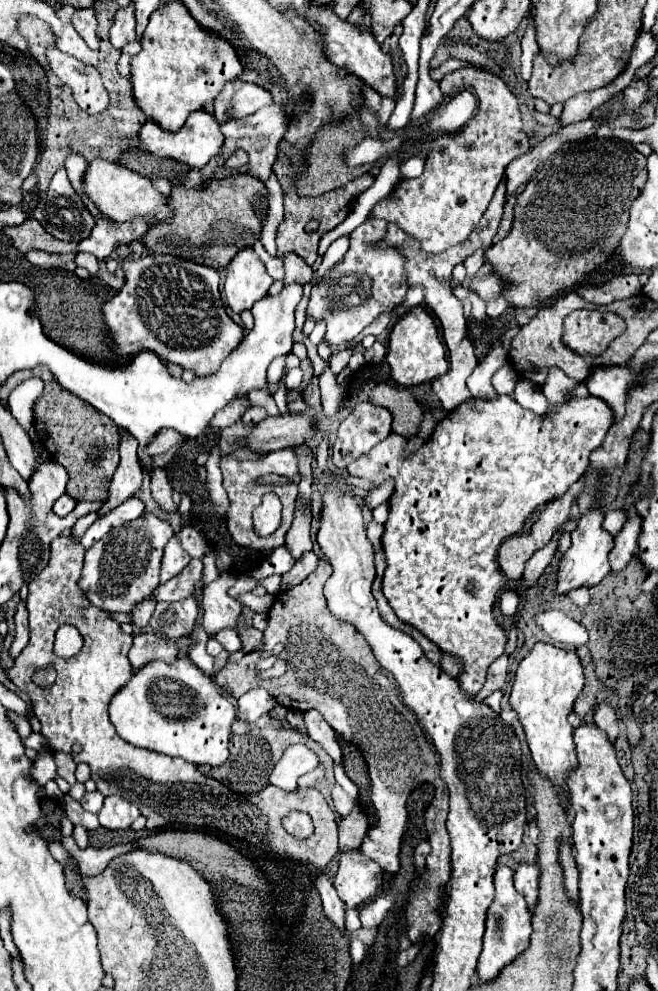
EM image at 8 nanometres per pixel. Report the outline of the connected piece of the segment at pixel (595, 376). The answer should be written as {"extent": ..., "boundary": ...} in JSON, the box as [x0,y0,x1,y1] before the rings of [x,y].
{"extent":[586,366,638,420],"boundary":[[[600,366],[590,374],[586,386],[592,396],[606,400],[614,410],[616,420],[620,420],[624,416],[624,402],[628,396],[628,388],[634,384],[636,378],[638,376],[632,368]]]}

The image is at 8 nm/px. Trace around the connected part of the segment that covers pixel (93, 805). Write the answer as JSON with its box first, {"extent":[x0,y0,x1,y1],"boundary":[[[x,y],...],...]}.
{"extent":[80,790,104,814],"boundary":[[[94,790],[94,792],[86,792],[84,794],[84,798],[80,800],[80,804],[82,804],[82,808],[84,810],[97,814],[102,808],[104,802],[104,796],[98,792],[98,790]]]}

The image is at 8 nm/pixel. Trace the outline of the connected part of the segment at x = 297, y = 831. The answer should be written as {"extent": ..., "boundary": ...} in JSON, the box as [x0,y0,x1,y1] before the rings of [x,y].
{"extent":[282,812,314,838],"boundary":[[[290,812],[284,816],[282,826],[288,834],[294,834],[296,838],[308,838],[308,834],[314,832],[312,818],[306,812]]]}

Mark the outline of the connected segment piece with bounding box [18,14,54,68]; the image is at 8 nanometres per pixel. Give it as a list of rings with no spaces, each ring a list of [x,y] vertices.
[[[22,16],[18,18],[18,32],[22,34],[22,38],[26,38],[28,46],[30,46],[30,54],[44,66],[48,68],[48,60],[46,60],[46,46],[54,44],[54,34],[50,30],[50,26],[36,18],[36,16]]]

